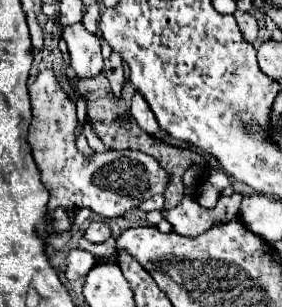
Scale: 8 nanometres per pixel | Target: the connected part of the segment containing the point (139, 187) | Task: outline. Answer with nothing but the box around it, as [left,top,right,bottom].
[29,69,169,217]

